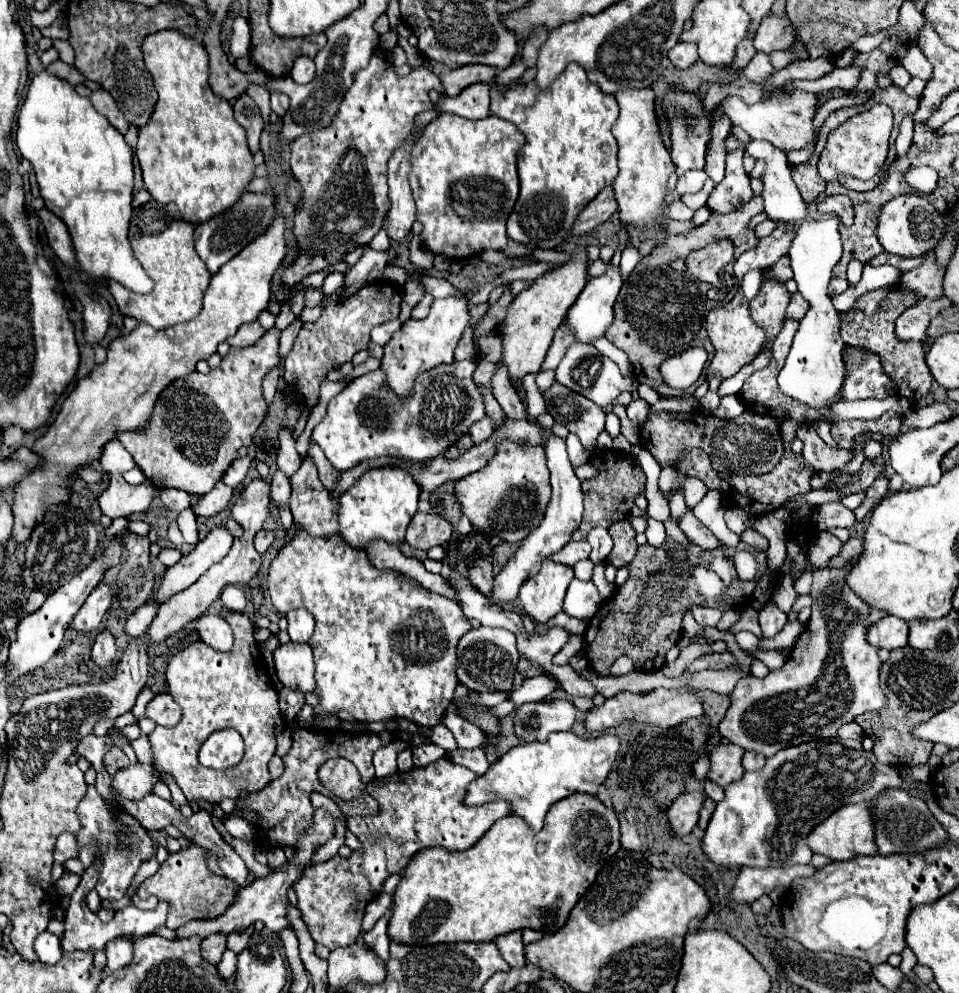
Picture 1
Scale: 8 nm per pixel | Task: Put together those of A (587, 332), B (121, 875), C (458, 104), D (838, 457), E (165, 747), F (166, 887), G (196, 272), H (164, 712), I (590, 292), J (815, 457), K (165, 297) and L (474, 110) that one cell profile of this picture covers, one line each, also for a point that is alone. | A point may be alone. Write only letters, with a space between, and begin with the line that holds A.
A I
B
C L
D J
E
F
G K
H

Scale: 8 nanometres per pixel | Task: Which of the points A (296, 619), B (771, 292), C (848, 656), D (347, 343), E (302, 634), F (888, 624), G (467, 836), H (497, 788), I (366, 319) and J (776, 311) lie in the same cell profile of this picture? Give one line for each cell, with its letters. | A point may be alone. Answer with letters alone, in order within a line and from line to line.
A E
B J
C
D I
F
G
H

